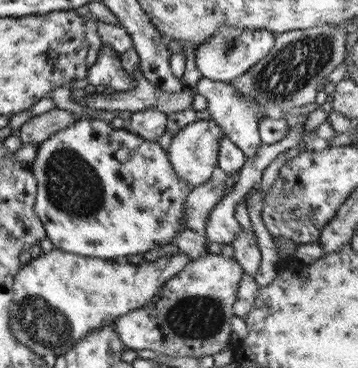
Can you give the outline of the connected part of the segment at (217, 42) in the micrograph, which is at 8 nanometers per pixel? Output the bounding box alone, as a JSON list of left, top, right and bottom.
[194,26,274,82]

